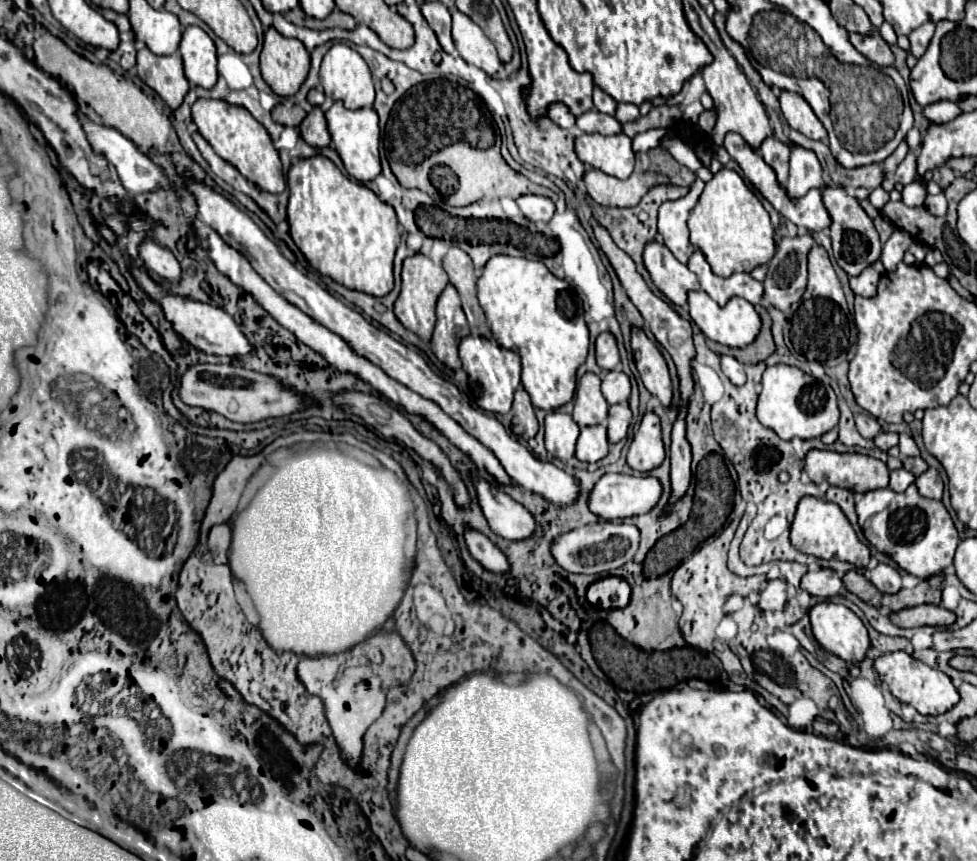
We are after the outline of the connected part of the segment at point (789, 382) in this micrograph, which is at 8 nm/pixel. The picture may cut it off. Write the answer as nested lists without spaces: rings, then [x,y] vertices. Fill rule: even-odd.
[[[788,365],[766,367],[762,375],[762,393],[758,397],[758,421],[764,427],[776,431],[784,441],[798,439],[816,439],[832,431],[838,425],[838,403],[836,393],[830,385],[806,375],[804,371]]]

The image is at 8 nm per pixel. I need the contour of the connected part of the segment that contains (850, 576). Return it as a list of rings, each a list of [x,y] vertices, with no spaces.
[[[848,571],[848,573],[842,577],[842,581],[844,581],[844,587],[846,587],[850,593],[854,593],[854,595],[858,595],[862,601],[874,605],[874,585],[872,585],[862,573],[858,573],[858,571]]]

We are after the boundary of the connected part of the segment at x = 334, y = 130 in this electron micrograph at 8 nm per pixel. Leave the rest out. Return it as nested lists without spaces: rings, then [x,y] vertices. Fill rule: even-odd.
[[[334,101],[334,105],[326,111],[328,129],[332,135],[332,141],[336,145],[338,155],[344,161],[344,167],[350,177],[356,181],[372,181],[380,175],[380,127],[378,127],[378,113],[374,109],[356,109],[350,111],[344,107],[342,101]]]

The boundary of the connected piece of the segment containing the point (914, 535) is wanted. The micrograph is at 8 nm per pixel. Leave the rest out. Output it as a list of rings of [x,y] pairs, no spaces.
[[[910,485],[904,493],[896,493],[888,487],[868,491],[856,503],[856,513],[864,537],[880,553],[890,555],[908,573],[928,579],[930,575],[942,573],[952,565],[954,551],[960,541],[952,517],[942,501],[920,497],[916,485]]]

